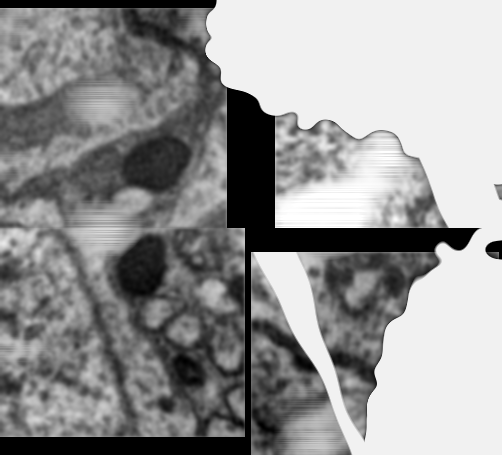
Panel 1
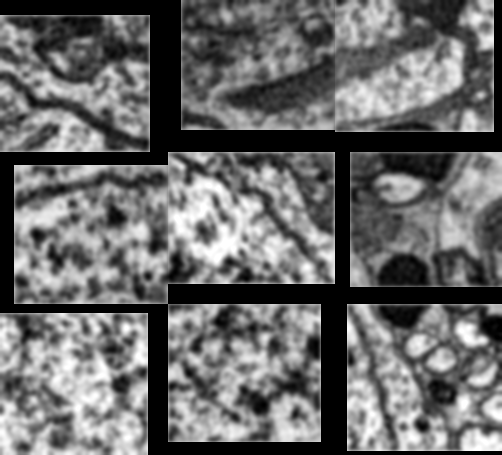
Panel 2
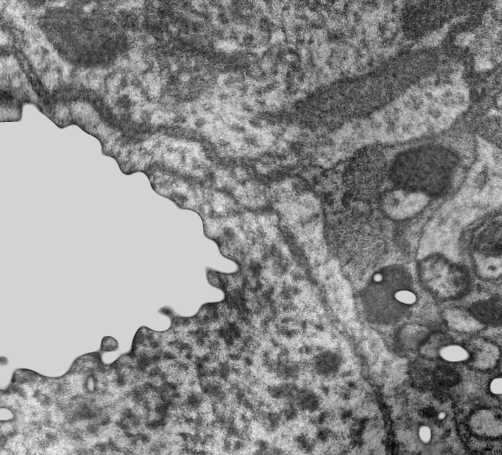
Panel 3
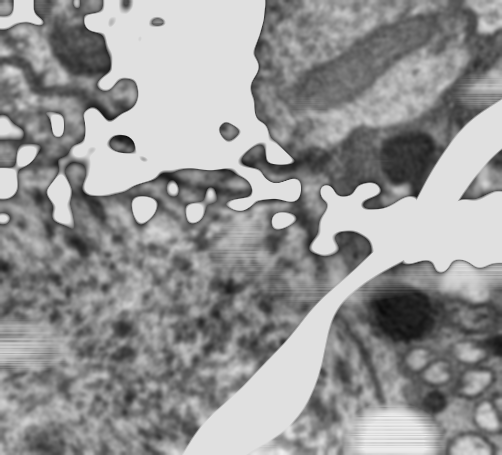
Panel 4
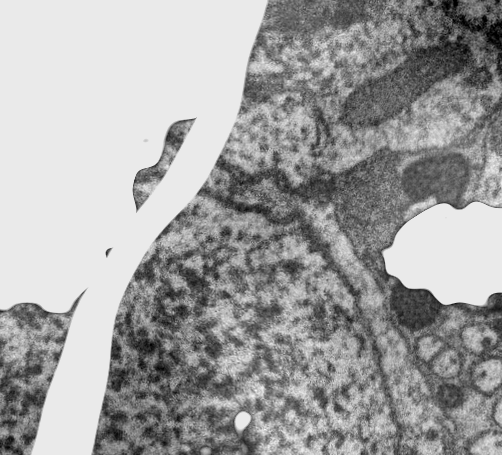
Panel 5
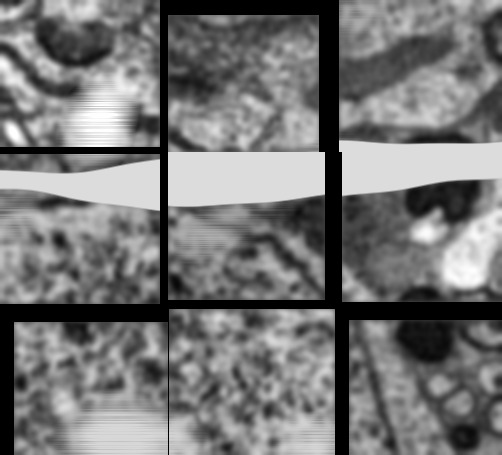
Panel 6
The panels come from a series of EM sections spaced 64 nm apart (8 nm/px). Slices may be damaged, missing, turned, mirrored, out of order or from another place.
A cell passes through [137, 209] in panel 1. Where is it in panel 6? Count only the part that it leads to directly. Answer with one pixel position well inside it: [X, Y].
[431, 230]

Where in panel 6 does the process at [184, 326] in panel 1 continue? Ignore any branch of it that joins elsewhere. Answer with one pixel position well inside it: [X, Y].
[462, 404]

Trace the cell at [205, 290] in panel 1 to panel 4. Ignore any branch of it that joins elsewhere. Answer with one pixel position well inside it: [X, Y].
[471, 353]

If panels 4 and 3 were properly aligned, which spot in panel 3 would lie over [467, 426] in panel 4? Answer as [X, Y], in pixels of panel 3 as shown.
[491, 401]

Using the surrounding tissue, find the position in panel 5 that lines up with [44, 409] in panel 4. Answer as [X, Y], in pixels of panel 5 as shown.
[99, 454]

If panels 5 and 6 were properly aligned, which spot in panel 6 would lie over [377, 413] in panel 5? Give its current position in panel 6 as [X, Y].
[370, 437]

